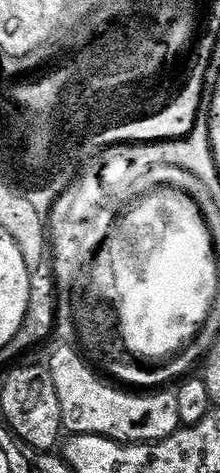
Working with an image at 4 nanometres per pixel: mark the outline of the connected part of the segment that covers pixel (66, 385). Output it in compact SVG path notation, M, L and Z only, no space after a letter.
M61 347L58 351L51 352L49 363L47 362L49 376L53 378L55 393L59 397L61 425L66 432L74 435L98 435L120 443L157 443L182 426L177 396L172 390L134 393L122 389L91 369L90 364L79 354L78 348L73 347Z

